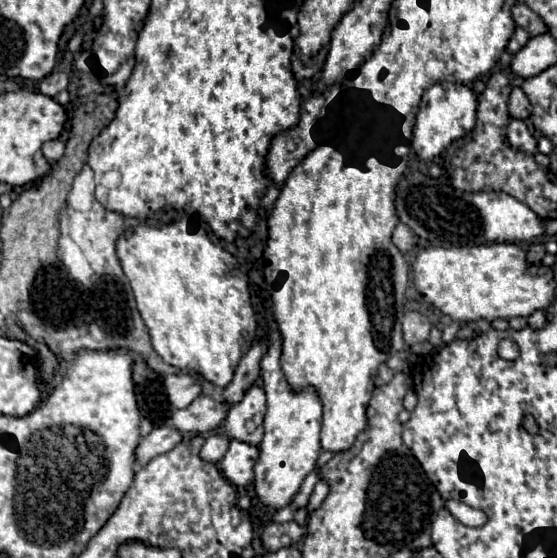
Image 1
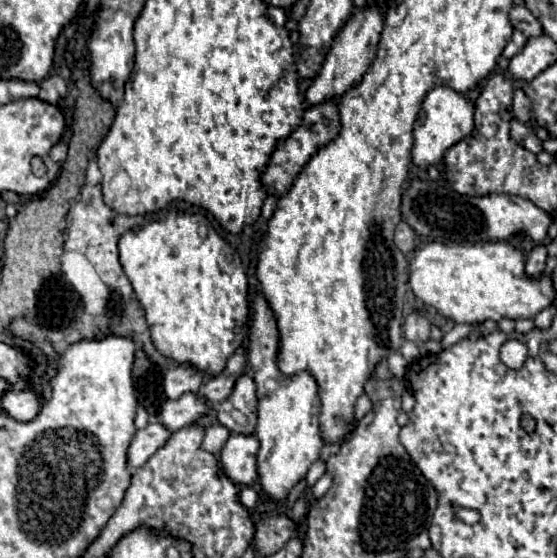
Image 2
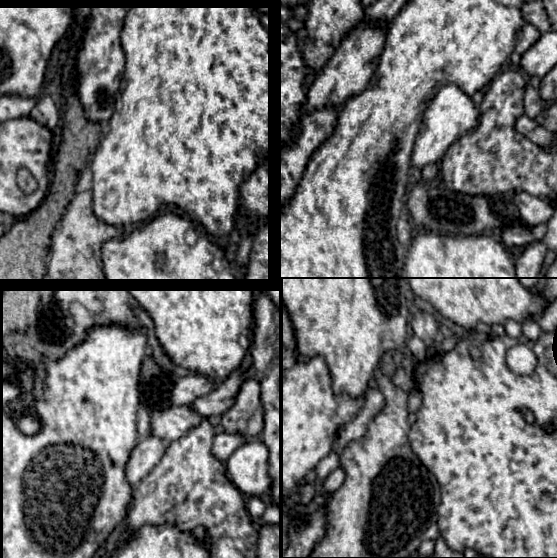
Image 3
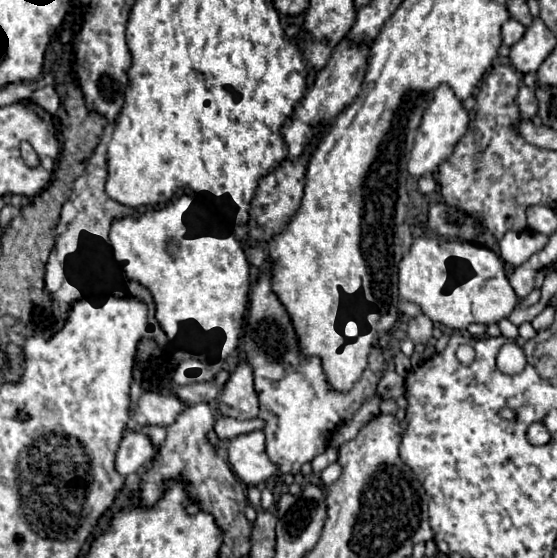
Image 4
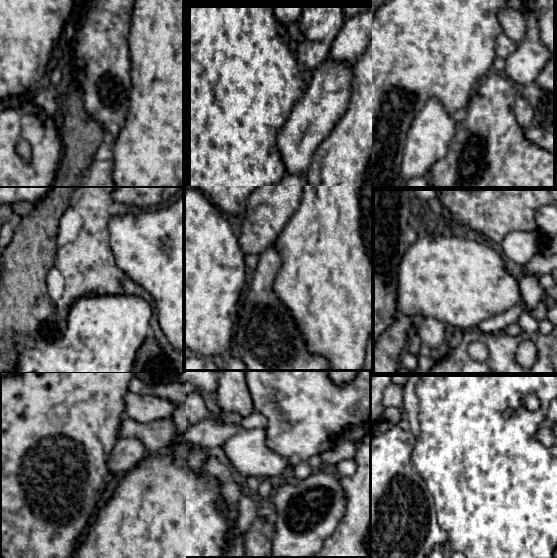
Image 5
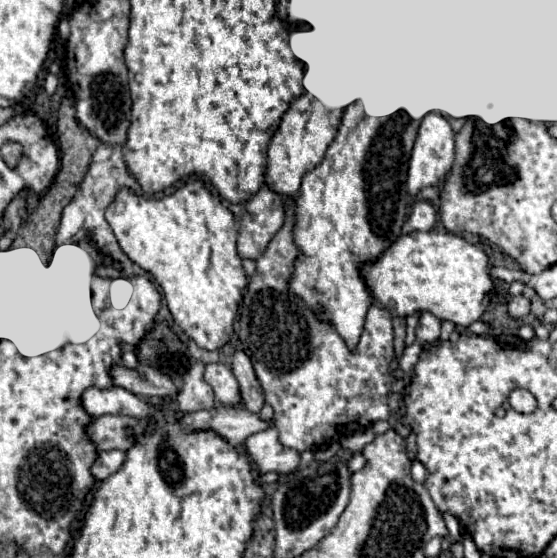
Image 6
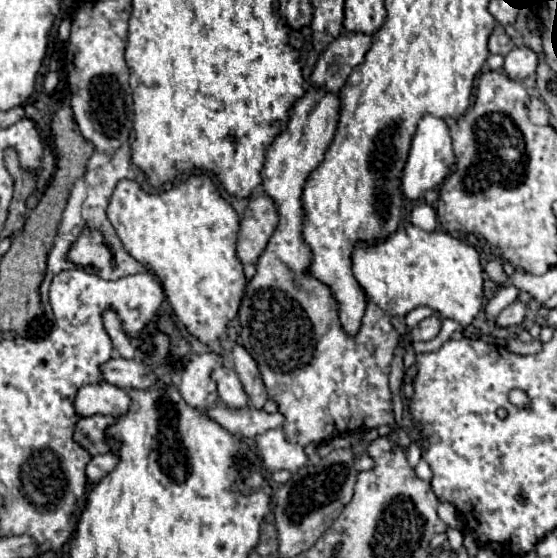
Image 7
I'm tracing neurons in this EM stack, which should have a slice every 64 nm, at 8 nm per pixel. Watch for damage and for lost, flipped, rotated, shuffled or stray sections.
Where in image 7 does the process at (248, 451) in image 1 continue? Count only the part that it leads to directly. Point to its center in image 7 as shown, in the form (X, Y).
(277, 454)

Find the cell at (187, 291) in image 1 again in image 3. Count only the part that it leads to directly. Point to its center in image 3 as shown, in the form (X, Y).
(199, 296)

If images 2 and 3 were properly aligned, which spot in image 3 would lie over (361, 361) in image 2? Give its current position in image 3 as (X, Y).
(371, 356)

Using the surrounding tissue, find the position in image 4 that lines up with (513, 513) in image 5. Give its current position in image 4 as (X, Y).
(511, 508)

